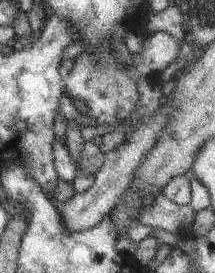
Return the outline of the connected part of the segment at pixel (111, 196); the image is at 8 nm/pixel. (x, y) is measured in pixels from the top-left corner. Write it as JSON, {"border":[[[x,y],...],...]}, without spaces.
{"border":[[[166,102],[164,108],[152,120],[126,135],[125,143],[106,153],[100,170],[94,175],[96,181],[89,189],[82,193],[75,193],[66,203],[54,202],[63,220],[63,225],[67,227],[68,231],[83,231],[98,226],[104,220],[104,217],[111,212],[117,200],[132,185],[133,176],[140,161],[158,140],[162,129],[167,123],[170,111],[169,102]]]}

